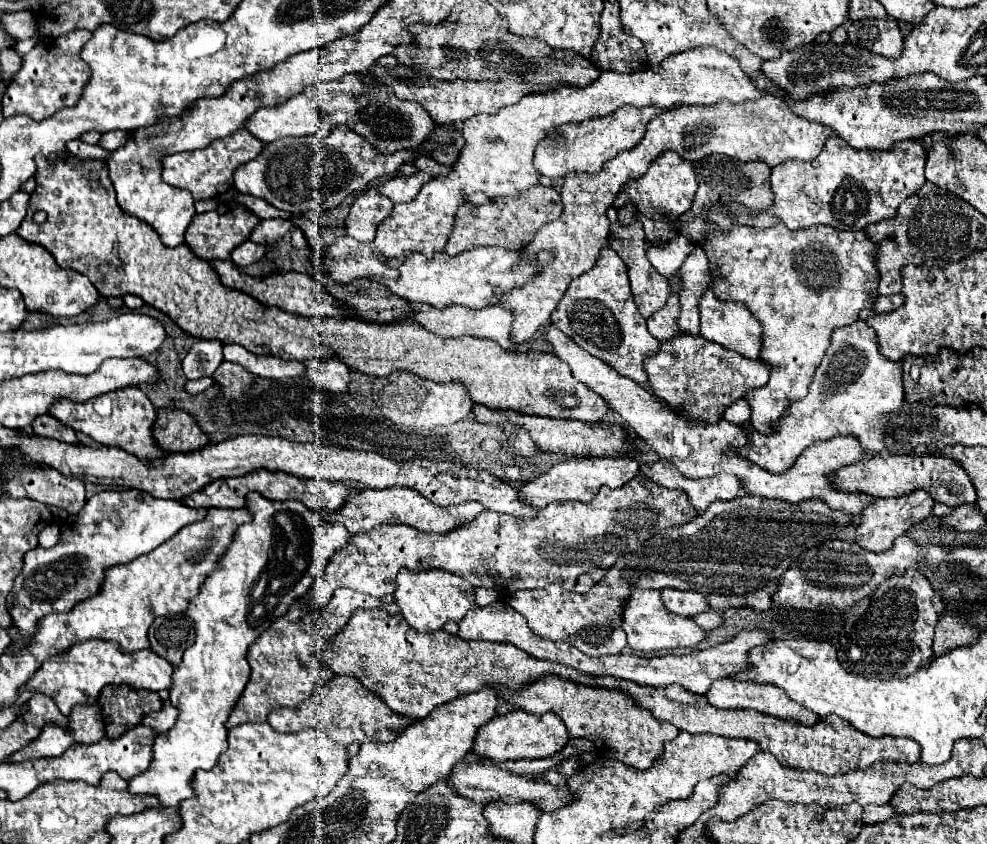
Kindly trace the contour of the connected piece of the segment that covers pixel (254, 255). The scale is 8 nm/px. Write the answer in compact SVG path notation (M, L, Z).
M245 241L243 245L239 245L239 247L233 249L231 261L235 265L251 265L257 263L263 255L265 255L265 249L261 245L257 247L257 243L253 243L253 241Z

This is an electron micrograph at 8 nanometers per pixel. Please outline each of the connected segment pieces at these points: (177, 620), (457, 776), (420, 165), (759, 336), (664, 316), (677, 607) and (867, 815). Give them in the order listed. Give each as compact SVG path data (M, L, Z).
M171 613L157 617L149 627L151 649L167 659L171 665L179 665L187 647L193 645L193 623L185 613Z
M461 761L453 767L451 775L447 777L447 785L451 785L451 789L455 789L455 793L459 793L461 797L465 797L467 801L475 801L475 803L491 803L491 801L505 801L505 803L519 803L519 801L533 801L535 805L539 805L543 811L551 811L551 809L559 809L563 805L567 805L571 801L571 793L569 787L553 787L545 781L537 781L535 777L525 777L525 775L515 775L509 773L507 769L495 767L491 763L469 763L469 761Z
M417 157L417 159L413 161L413 165L415 165L419 171L425 171L425 173L429 173L429 175L447 175L447 173L449 173L449 167L437 163L433 157Z
M709 285L699 299L699 315L701 315L701 331L699 335L707 341L719 343L725 349L739 351L747 359L759 359L759 351L763 345L763 327L755 317L751 317L751 311L745 305L739 305L737 301L719 301L715 297L713 285Z
M675 275L669 279L671 285L671 297L667 301L667 305L657 311L655 315L651 315L647 319L647 329L649 333L659 339L659 341L667 341L667 337L671 339L675 333L679 333L677 329L677 317L679 317L679 293L681 293L681 279L677 279Z
M663 589L661 593L663 605L681 617L691 617L703 611L709 611L705 597L697 591L677 591L677 589Z
M867 805L863 809L863 821L865 823L879 823L895 815L895 811L889 805Z

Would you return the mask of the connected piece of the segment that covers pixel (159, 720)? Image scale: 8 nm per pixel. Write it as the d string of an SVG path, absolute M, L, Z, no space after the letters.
M163 693L163 709L159 713L149 713L147 717L143 717L141 725L147 725L155 731L155 737L167 733L177 721L177 709L169 703L169 699Z

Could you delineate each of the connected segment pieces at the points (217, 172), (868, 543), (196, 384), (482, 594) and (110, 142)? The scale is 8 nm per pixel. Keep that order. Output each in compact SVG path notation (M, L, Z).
M247 129L235 131L231 137L215 139L205 149L185 151L185 153L173 153L163 155L161 167L163 167L163 181L181 189L187 189L193 193L193 199L213 199L217 195L223 195L233 189L233 173L239 165L245 161L251 161L259 151L263 149L263 143L251 135Z
M917 489L909 495L903 495L903 497L891 497L891 499L879 499L879 501L873 501L871 505L867 505L859 519L861 523L857 525L857 533L855 533L855 543L859 543L863 549L867 551L887 551L891 549L893 541L903 535L907 529L911 529L915 523L927 519L931 515L931 507L935 505L935 501L923 491L923 489Z
M201 377L201 379L195 379L195 381L187 381L185 383L185 391L187 393L199 393L199 391L205 391L207 387L213 385L213 379L211 377Z
M477 587L475 595L477 595L477 603L483 607L483 605L489 605L489 603L497 601L499 591L497 589L487 589L487 587Z
M123 131L103 133L99 145L101 145L101 147L123 147L123 145L127 143L127 137L129 137L129 133L123 133Z

